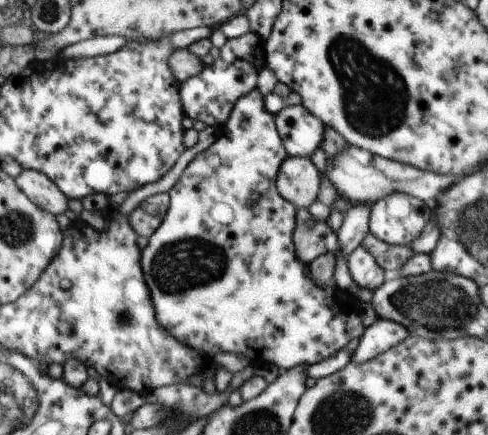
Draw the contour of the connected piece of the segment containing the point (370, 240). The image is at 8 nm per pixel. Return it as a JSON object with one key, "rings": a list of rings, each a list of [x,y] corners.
{"rings":[[[366,232],[360,245],[374,256],[377,264],[389,276],[396,275],[400,268],[414,255],[410,246],[387,244],[375,239],[370,232]]]}

